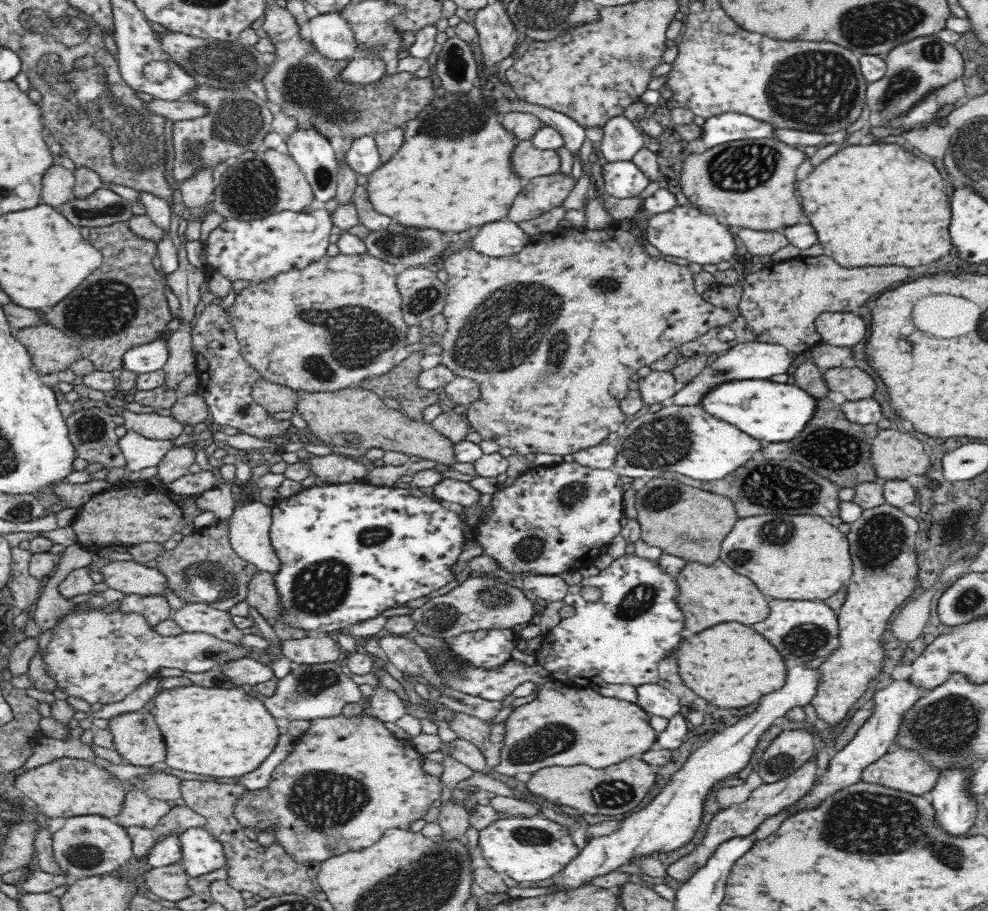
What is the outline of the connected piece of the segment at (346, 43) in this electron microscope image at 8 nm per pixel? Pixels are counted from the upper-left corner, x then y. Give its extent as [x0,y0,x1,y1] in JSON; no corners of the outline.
[309,13,358,61]

